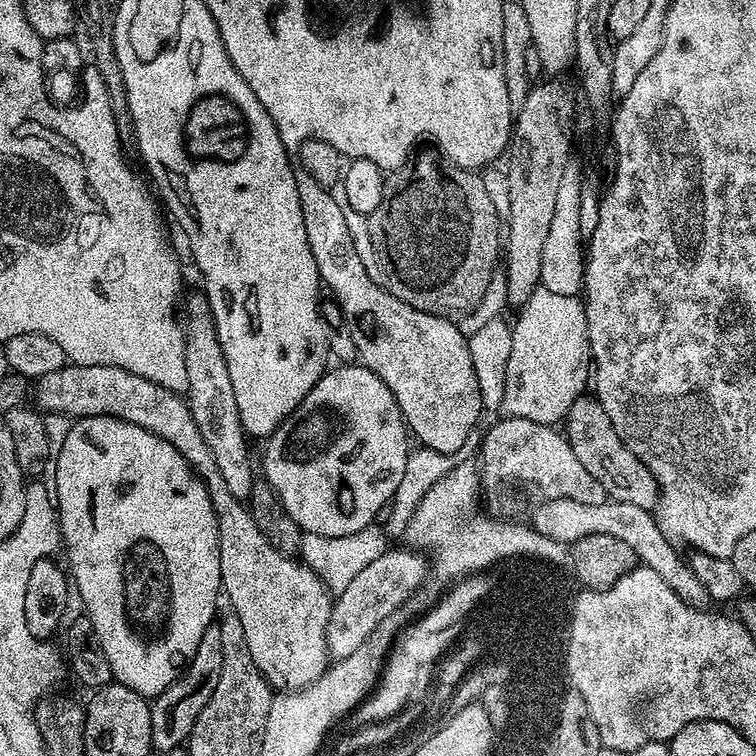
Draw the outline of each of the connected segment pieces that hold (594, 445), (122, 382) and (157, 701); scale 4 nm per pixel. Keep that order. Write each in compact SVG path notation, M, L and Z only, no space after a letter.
M585 394L576 399L574 406L570 406L568 411L567 424L566 435L574 454L578 454L578 460L602 480L612 500L630 502L632 506L642 506L649 510L659 505L660 487L654 474L650 474L646 462L642 462L642 458L622 442L618 430L614 430L606 410L595 395Z
M65 364L51 374L39 377L34 384L35 403L47 413L63 412L69 416L112 416L132 425L142 425L156 436L171 441L197 476L218 472L218 464L194 422L183 395L166 390L141 375L114 366Z
M213 622L202 634L202 642L198 642L198 650L194 652L192 661L184 667L184 671L162 694L151 701L150 734L152 747L160 754L181 747L188 735L194 730L194 722L198 722L198 714L202 714L202 706L210 702L210 694L218 687L218 678L222 675L222 630L219 623Z

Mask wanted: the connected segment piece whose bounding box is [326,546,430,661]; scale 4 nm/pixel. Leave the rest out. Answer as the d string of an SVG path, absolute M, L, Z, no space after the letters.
M393 547L374 558L374 562L364 567L350 581L350 586L346 586L346 590L335 597L330 622L326 626L328 654L333 661L346 658L346 654L358 650L362 642L370 638L370 634L374 634L378 622L382 622L382 618L390 618L390 614L394 614L394 610L398 610L398 606L402 606L406 598L415 594L428 579L429 561L419 551L403 547Z

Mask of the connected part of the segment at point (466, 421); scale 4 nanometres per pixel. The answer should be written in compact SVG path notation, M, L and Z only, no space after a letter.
M332 193L328 200L324 200L324 204L316 204L316 208L320 208L320 212L324 212L324 216L340 216L340 224L306 224L307 241L310 242L311 253L314 254L315 264L318 266L320 272L321 283L328 289L333 290L333 299L336 304L340 306L345 316L350 330L354 336L355 344L357 346L359 359L365 367L371 369L372 372L378 374L391 392L395 396L395 400L399 404L399 408L403 412L405 423L409 427L409 431L416 437L423 447L434 449L444 455L455 455L469 438L472 430L475 428L481 414L484 414L484 407L481 402L481 390L478 387L478 376L474 372L474 364L470 359L470 352L468 346L467 335L461 331L459 325L447 316L434 315L432 312L418 310L416 307L410 306L409 303L402 302L396 295L385 288L377 279L367 270L365 262L362 260L354 242L354 236L351 230L351 223L341 201Z

